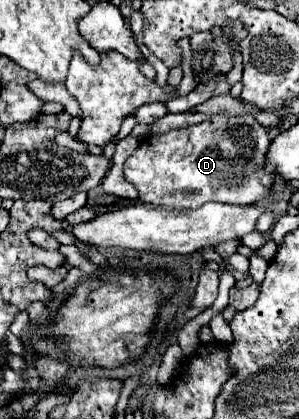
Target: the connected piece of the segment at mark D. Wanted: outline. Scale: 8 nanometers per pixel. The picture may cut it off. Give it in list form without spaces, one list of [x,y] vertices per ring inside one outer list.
[[[251,114],[249,116],[211,116],[201,124],[145,138],[141,146],[125,160],[125,178],[137,186],[139,198],[143,202],[151,202],[157,206],[199,208],[205,202],[225,202],[225,204],[247,206],[269,194],[269,190],[265,190],[265,186],[255,176],[255,168],[263,164],[269,142],[271,142],[269,130],[261,126]]]

